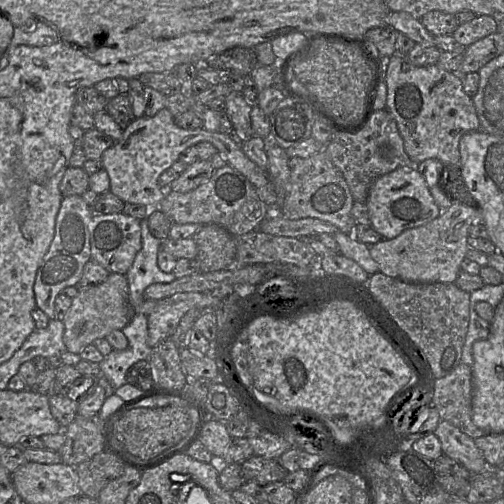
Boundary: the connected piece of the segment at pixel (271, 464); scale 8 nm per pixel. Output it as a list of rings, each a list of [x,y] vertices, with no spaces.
[[[253,455],[241,463],[245,481],[267,486],[269,483],[283,481],[288,471],[281,465],[279,458],[265,458]]]

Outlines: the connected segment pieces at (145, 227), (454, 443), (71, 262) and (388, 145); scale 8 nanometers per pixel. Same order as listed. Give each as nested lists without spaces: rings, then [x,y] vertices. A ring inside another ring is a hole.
[[[148,219],[141,220],[140,225],[142,247],[125,274],[129,285],[129,302],[136,313],[145,301],[144,291],[148,286],[155,283],[170,283],[177,279],[173,272],[163,272],[158,266],[158,251],[162,241],[151,234]]]
[[[441,420],[434,431],[442,446],[442,453],[462,463],[472,474],[478,474],[488,468],[482,451],[475,445],[474,439],[446,420]]]
[[[80,195],[64,197],[56,217],[55,235],[37,270],[34,294],[37,308],[56,319],[55,299],[67,287],[79,284],[85,264],[91,259],[89,222],[92,208]]]
[[[387,109],[375,111],[366,126],[357,133],[334,132],[324,151],[342,173],[354,201],[362,203],[366,203],[369,189],[378,177],[399,167],[413,165],[405,152],[396,120]]]

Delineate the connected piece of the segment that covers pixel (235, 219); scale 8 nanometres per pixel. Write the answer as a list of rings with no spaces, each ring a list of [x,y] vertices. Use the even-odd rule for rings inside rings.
[[[227,164],[216,169],[212,177],[192,191],[181,193],[166,189],[166,196],[158,208],[177,224],[216,224],[233,236],[256,229],[268,218],[268,206],[258,196],[254,186],[239,171]]]

